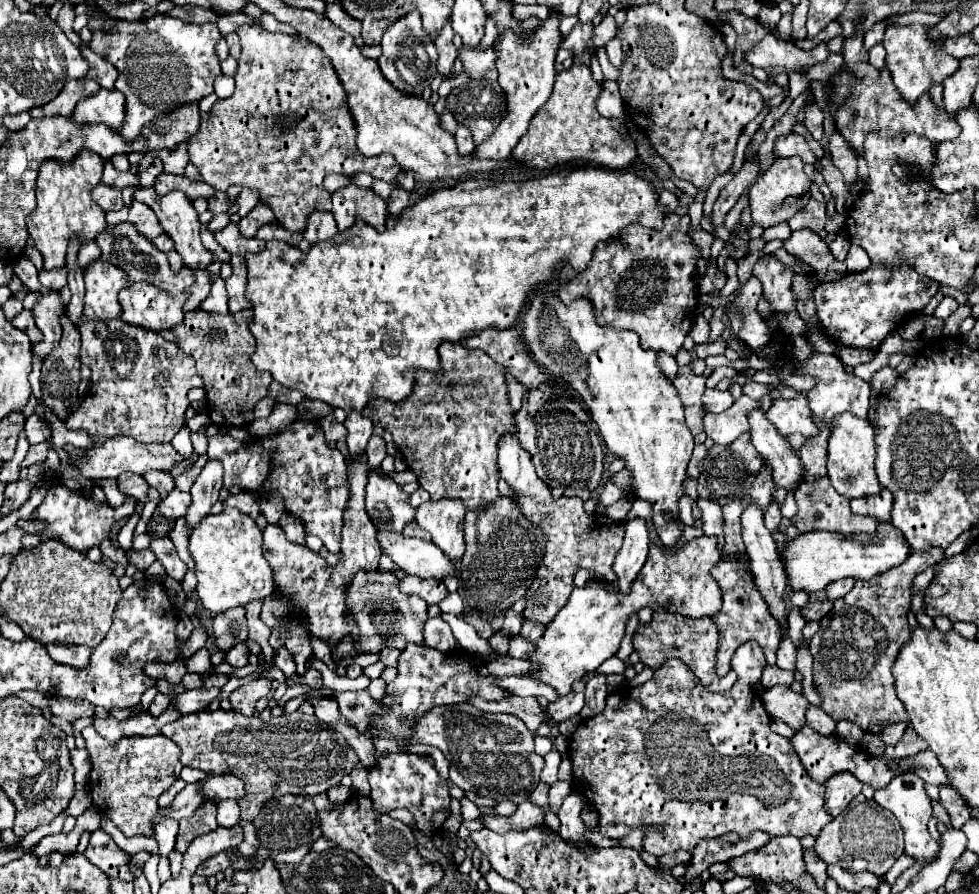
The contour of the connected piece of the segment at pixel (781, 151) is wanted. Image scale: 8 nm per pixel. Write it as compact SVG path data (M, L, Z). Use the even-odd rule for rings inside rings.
M796 133L778 137L778 139L774 141L774 153L776 153L778 157L798 155L804 163L816 163L816 157L814 157L814 153L810 151L806 139L802 139L802 137L796 135Z

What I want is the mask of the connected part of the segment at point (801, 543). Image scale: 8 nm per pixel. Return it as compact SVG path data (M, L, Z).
M880 523L874 537L870 535L838 535L826 531L812 531L798 535L796 539L788 539L780 547L780 559L784 561L784 571L788 577L788 585L792 591L816 593L826 589L828 583L854 577L868 581L874 575L898 567L910 555L910 547L906 547L906 539L902 539L900 531L892 527L892 523Z

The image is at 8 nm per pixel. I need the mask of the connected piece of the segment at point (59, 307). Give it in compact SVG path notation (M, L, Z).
M50 291L46 295L42 295L34 307L32 307L32 315L34 315L34 321L38 325L38 329L42 331L44 339L36 345L32 345L32 351L34 355L38 357L46 357L54 347L58 347L58 339L62 335L62 327L58 327L58 319L60 315L64 313L64 303L60 299L60 293L58 291Z

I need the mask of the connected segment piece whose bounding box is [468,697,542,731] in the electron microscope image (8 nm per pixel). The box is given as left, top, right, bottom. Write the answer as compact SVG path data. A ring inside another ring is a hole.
M472 697L472 699L468 699L468 703L482 709L484 713L516 715L526 723L526 727L530 731L534 731L540 725L540 717L542 717L542 709L540 709L535 697L510 697L509 699L502 699L502 701L486 701L480 697L476 697L476 699ZM534 721L536 721L536 725L534 725Z

